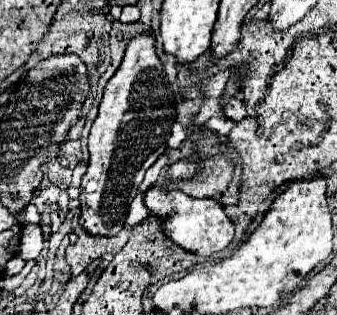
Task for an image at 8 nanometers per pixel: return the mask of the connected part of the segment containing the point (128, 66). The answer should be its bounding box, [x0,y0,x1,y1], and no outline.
[80,35,176,237]

